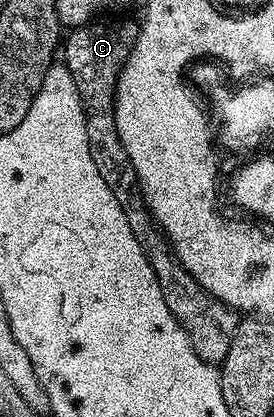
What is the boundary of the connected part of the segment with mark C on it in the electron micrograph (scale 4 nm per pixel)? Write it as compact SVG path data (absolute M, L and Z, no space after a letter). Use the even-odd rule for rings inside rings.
M107 17L102 21L86 23L84 27L76 27L66 36L61 47L61 59L73 73L73 81L77 85L77 93L83 102L83 111L87 114L85 129L89 133L89 153L93 153L93 165L97 165L97 173L105 177L105 185L113 189L117 201L127 212L129 229L138 235L143 244L143 252L151 263L153 273L159 282L161 293L181 329L189 337L193 345L193 353L201 357L201 361L212 365L222 365L229 353L229 345L233 345L235 330L241 319L232 307L227 307L217 297L213 297L202 285L183 268L181 261L162 231L147 210L142 194L137 190L135 170L125 153L125 145L121 145L121 137L117 137L115 124L115 86L119 80L121 69L133 49L139 36L139 23L131 17Z

